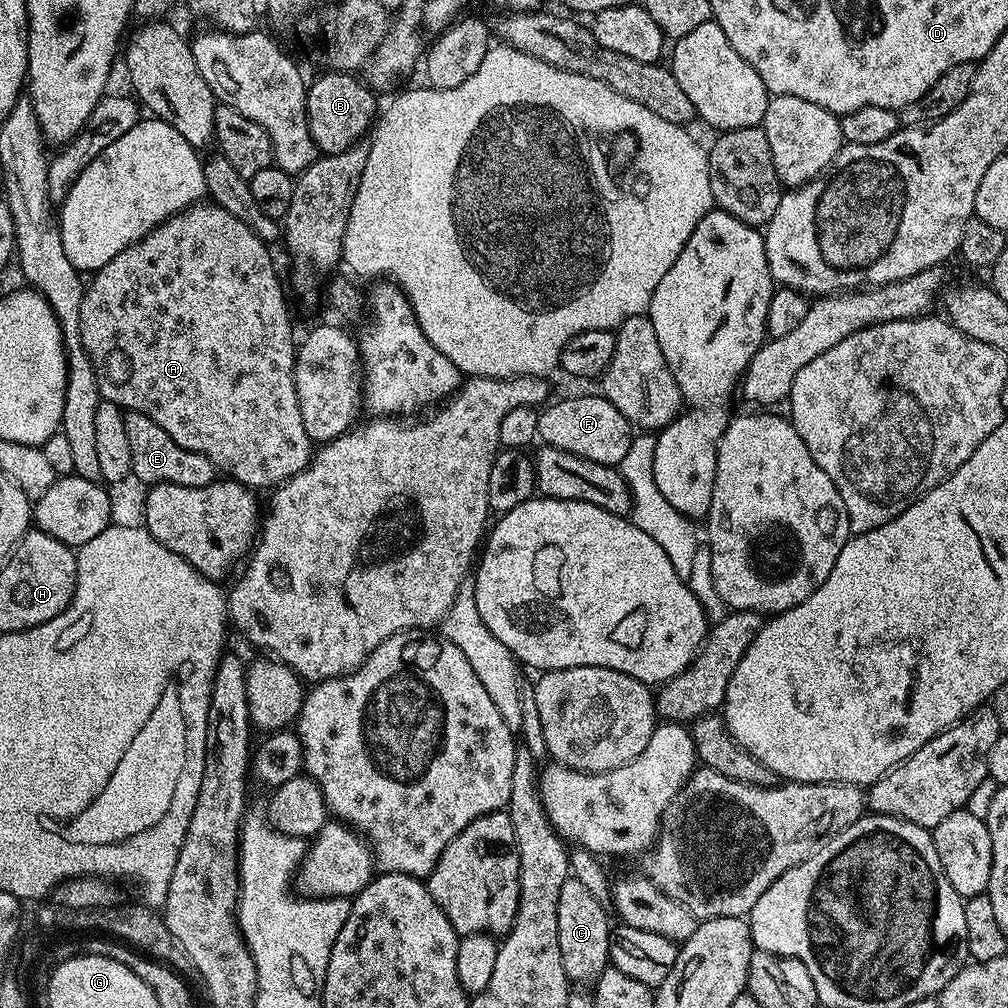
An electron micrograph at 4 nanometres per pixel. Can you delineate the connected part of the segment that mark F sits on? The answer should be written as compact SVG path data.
M595 395L568 396L557 404L549 403L538 418L538 437L549 448L578 454L578 458L590 458L590 462L618 466L626 450L630 450L634 425L604 395Z

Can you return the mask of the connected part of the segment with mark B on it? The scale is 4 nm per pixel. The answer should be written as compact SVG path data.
M328 70L325 73L325 76L320 76L307 85L306 110L313 142L323 155L329 156L361 143L377 119L378 107L376 108L376 100L372 97L373 89L363 79L350 72Z

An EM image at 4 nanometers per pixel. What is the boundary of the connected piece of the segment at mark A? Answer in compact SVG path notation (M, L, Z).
M197 202L177 216L163 220L150 235L110 258L110 262L106 262L106 266L99 268L87 281L80 307L80 337L88 361L96 371L100 399L114 402L129 412L146 414L146 418L158 422L158 426L162 426L162 430L166 430L178 446L210 458L212 465L225 477L237 480L249 490L275 489L307 468L314 455L314 442L304 425L296 389L298 340L292 337L292 316L288 313L288 300L284 297L286 284L276 273L272 251L246 222L234 218L230 210L222 210L211 202Z

